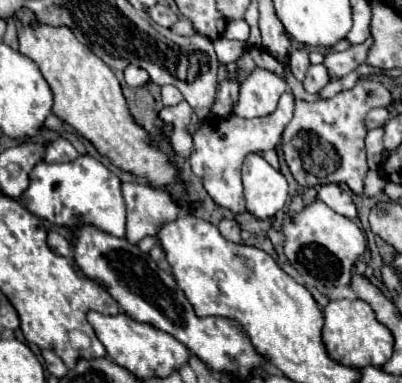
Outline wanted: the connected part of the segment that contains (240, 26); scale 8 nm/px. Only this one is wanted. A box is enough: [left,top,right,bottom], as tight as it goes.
[225,19,251,43]

